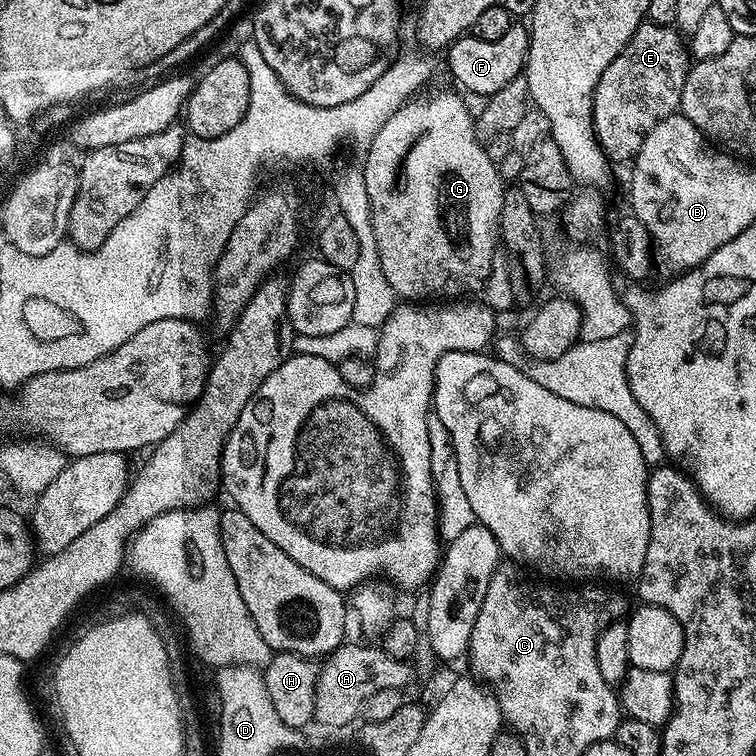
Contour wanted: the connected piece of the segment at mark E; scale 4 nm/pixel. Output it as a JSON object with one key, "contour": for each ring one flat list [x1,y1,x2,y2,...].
{"contour":[[645,22,636,27,630,42,602,70,602,78,598,78,598,86,592,95,592,125,594,134,602,146,602,150,608,156,609,161,625,160,631,162,635,160,638,150,642,150,642,142,646,142,646,134,662,122,662,118,673,115,680,107,682,98,682,86,688,77,690,67,690,48,682,41,681,33,675,27,667,24,654,24]]}

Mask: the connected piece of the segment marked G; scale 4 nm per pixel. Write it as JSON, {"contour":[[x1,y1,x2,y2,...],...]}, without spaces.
{"contour":[[459,91,456,92,436,92,433,96,420,94,409,100,387,119,382,130,375,135,369,156,366,158,366,189,370,200,370,218,373,220,374,239,377,242,377,258,381,262,387,282,393,287,395,295,404,302,436,302,441,298,464,298,469,294,480,294,476,292,483,290,484,283,487,282,488,275,492,272,492,263,496,260,496,248,498,252,500,215,506,181,500,175,497,164,488,157,487,147,476,137,473,109,468,109,464,105,463,98,465,97]]}

